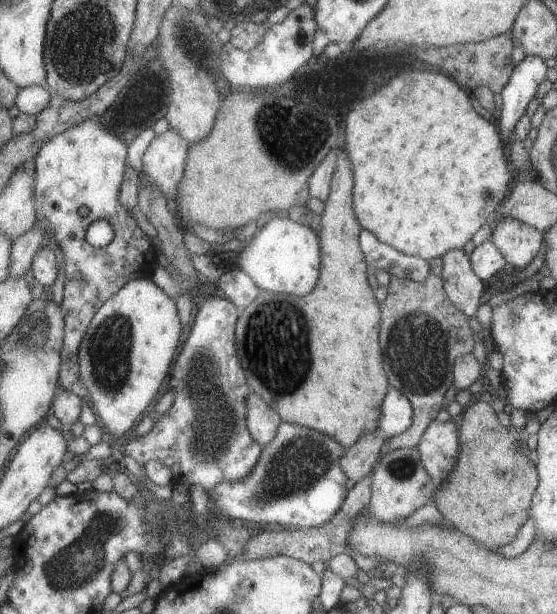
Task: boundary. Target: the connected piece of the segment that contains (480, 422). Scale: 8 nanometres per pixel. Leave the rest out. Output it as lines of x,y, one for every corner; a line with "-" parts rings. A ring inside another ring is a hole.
472,400
469,403
458,433
460,455
456,459
456,467
448,475
446,483
437,485
433,503
447,521
464,535
470,536
486,549
497,550
516,539
520,527
531,515
532,499
539,483
538,470
528,458
527,450
517,446
513,434
500,424
494,409
487,402

